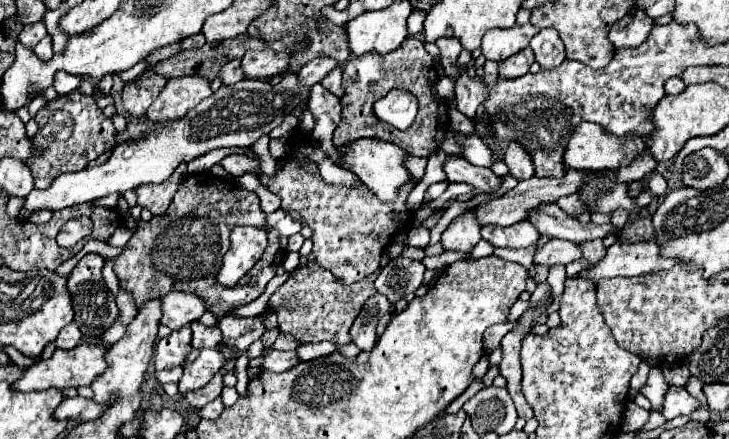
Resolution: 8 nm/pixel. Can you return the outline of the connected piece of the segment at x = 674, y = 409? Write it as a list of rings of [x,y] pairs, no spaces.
[[[671,386],[669,392],[667,392],[667,396],[665,396],[661,414],[663,414],[667,420],[673,420],[673,418],[677,418],[677,416],[695,412],[699,406],[701,406],[701,402],[699,402],[697,398],[693,398],[685,388]]]

